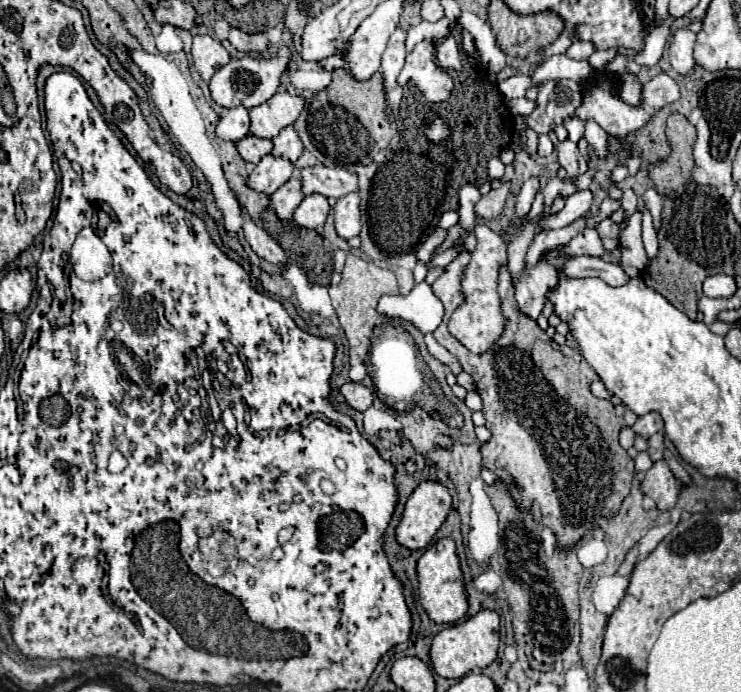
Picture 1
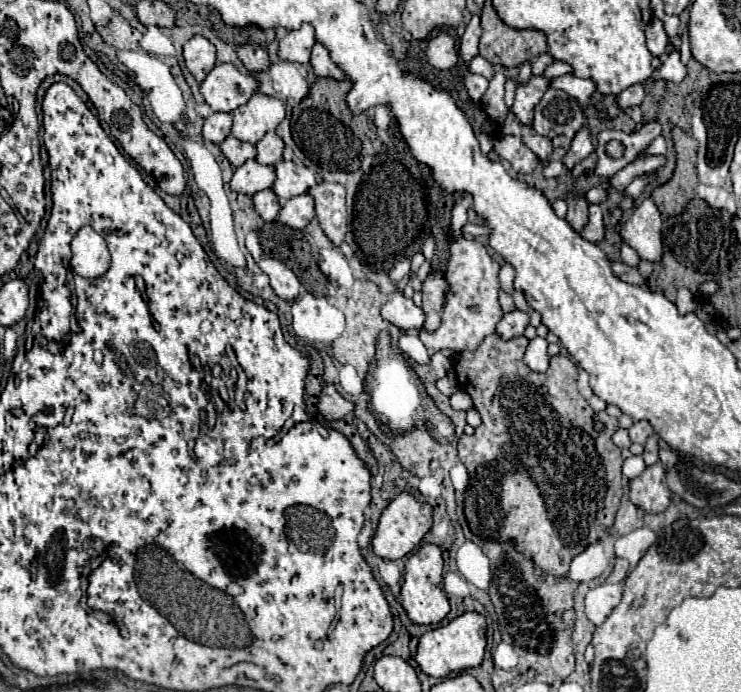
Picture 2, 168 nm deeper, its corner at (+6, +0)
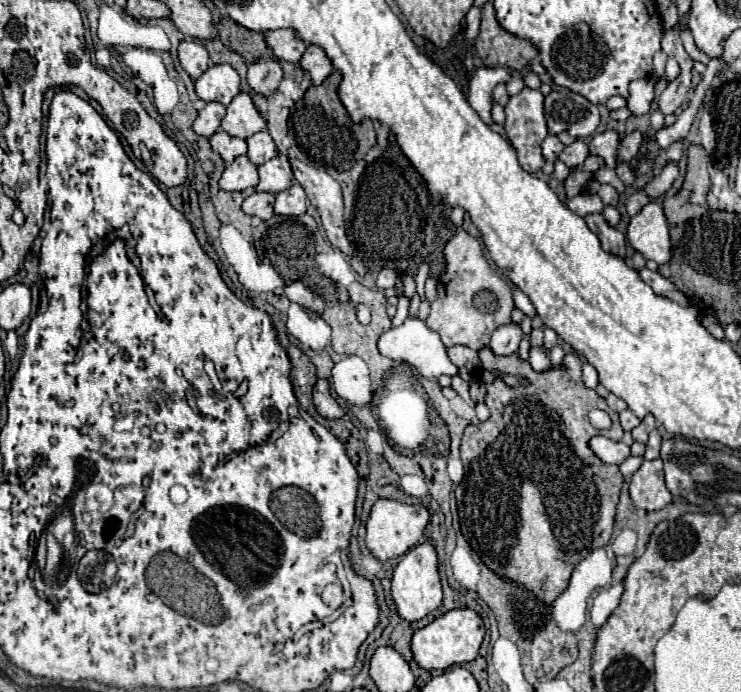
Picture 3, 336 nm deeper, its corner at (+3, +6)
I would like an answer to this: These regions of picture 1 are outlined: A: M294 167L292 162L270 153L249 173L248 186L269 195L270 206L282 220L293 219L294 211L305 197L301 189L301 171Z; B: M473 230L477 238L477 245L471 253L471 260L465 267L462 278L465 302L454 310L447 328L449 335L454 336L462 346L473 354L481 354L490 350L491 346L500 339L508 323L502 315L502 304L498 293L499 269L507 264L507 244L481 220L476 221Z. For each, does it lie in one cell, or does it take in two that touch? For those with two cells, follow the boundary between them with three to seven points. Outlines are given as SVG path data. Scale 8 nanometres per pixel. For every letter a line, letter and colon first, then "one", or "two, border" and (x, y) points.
A: two, border (295, 169), (289, 178), (269, 195)
B: one

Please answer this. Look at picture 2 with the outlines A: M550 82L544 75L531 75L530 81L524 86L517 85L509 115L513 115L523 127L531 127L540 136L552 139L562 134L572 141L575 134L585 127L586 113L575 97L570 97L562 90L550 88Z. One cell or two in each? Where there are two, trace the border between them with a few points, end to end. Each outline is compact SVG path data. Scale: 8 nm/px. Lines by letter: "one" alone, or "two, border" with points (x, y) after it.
A: two, border (548, 86), (534, 106), (532, 127)

